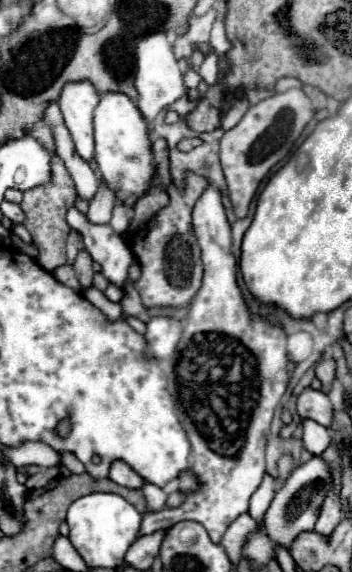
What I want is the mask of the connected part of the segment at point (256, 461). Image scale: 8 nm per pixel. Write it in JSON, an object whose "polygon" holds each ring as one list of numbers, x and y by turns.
{"polygon":[[208,185,202,197,196,201,192,211,194,235,198,239,202,251,202,267,204,279,196,297,190,303,188,319,184,323,178,363,176,371,172,371,172,383,168,383,168,393,174,397,178,419,190,439,192,445,192,465,188,471,196,477,198,489,186,495,182,507,176,509,160,509,160,513,144,513,140,535,154,533,158,529,170,529,178,521,198,521,206,527,210,539,218,543,228,529,228,525,240,515,248,511,248,501,252,493,258,489,262,475,266,473,264,449,266,435,270,429,272,415,286,393,290,375,288,375,288,355,286,355,286,333,280,325,268,323,260,315,252,315,244,295,236,283,236,257,232,253,232,231,224,213,220,193]]}

